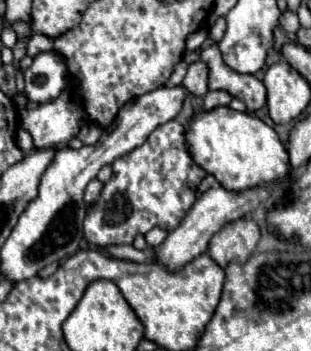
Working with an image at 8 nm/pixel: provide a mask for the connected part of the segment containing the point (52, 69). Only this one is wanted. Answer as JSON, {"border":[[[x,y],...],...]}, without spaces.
{"border":[[[54,50],[40,52],[34,56],[32,66],[24,72],[24,82],[30,102],[44,104],[48,100],[54,100],[68,84],[64,56]]]}

